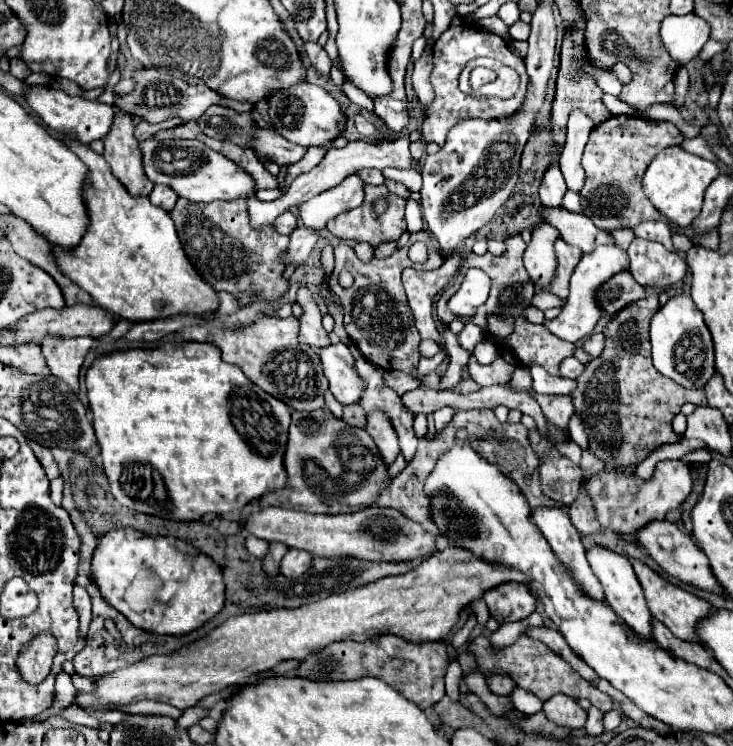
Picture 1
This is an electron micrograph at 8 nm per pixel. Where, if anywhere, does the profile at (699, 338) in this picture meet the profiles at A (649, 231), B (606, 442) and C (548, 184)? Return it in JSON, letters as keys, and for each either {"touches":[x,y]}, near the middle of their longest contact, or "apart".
{"A":"apart","B":{"touches":[657,369]},"C":"apart"}

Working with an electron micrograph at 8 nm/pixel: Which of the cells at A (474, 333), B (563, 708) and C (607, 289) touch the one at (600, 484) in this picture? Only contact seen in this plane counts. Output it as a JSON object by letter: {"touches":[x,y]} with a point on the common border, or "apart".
{"A":"apart","B":"apart","C":"apart"}

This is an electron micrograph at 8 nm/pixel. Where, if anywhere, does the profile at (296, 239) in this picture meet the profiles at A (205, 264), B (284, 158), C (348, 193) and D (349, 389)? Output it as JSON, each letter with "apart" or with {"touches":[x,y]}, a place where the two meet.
{"A":{"touches":[286,252]},"B":"apart","C":{"touches":[309,226]},"D":"apart"}

